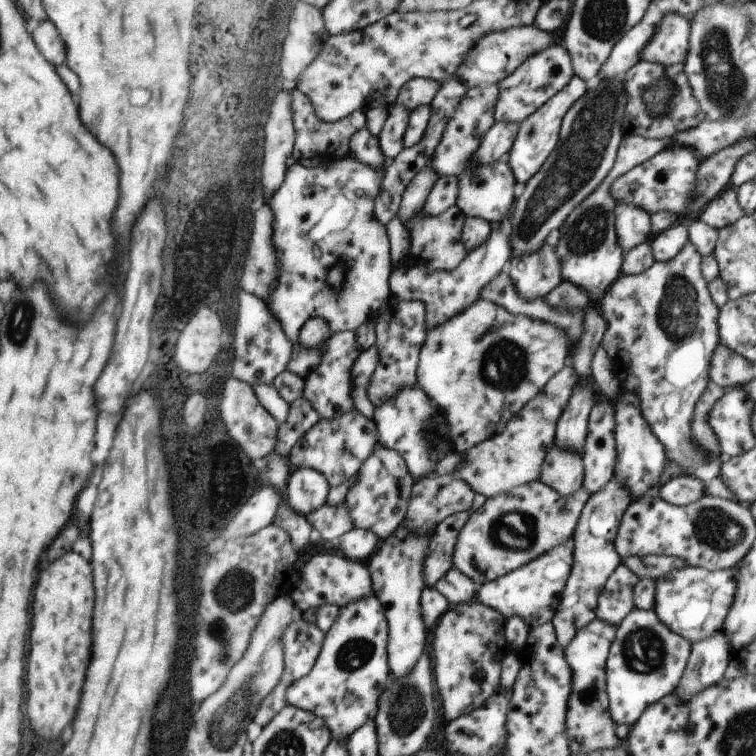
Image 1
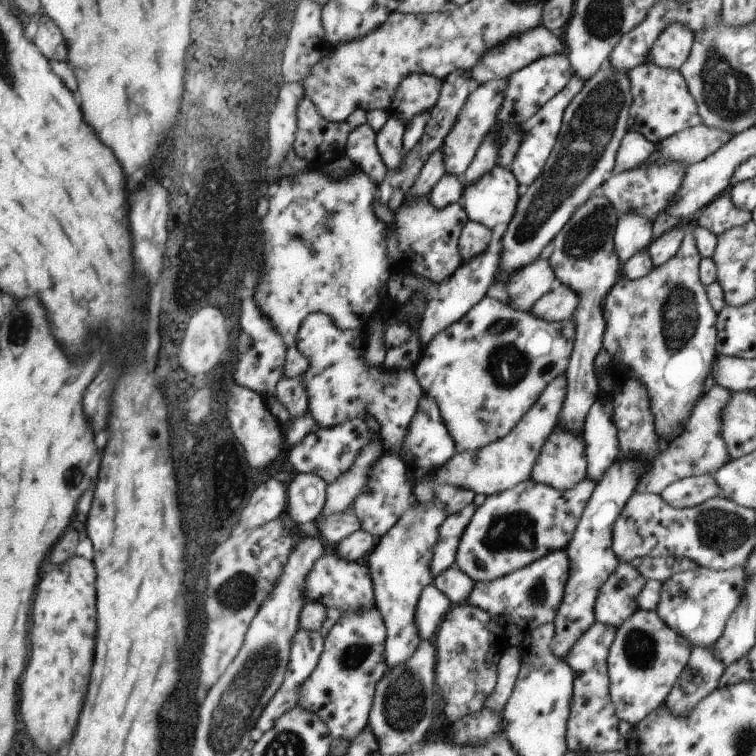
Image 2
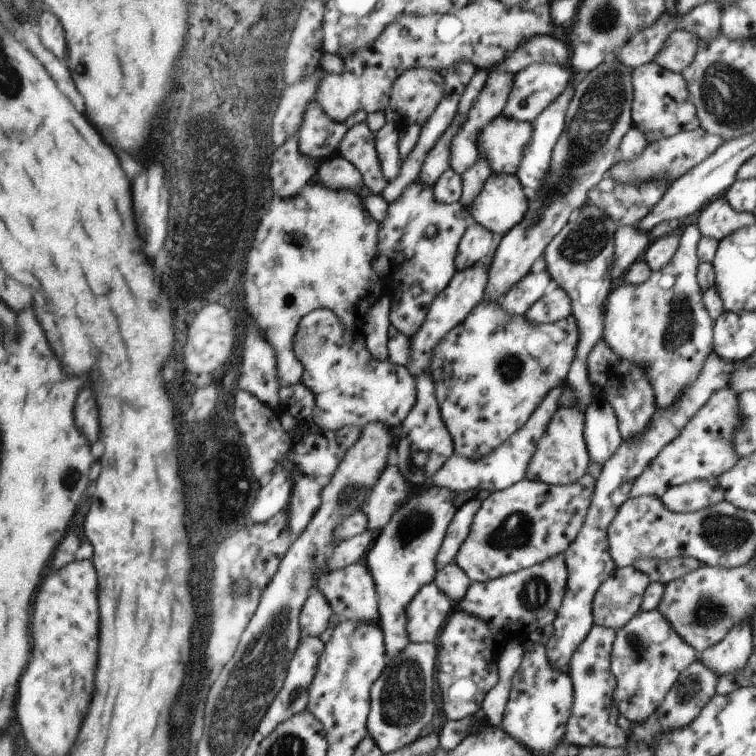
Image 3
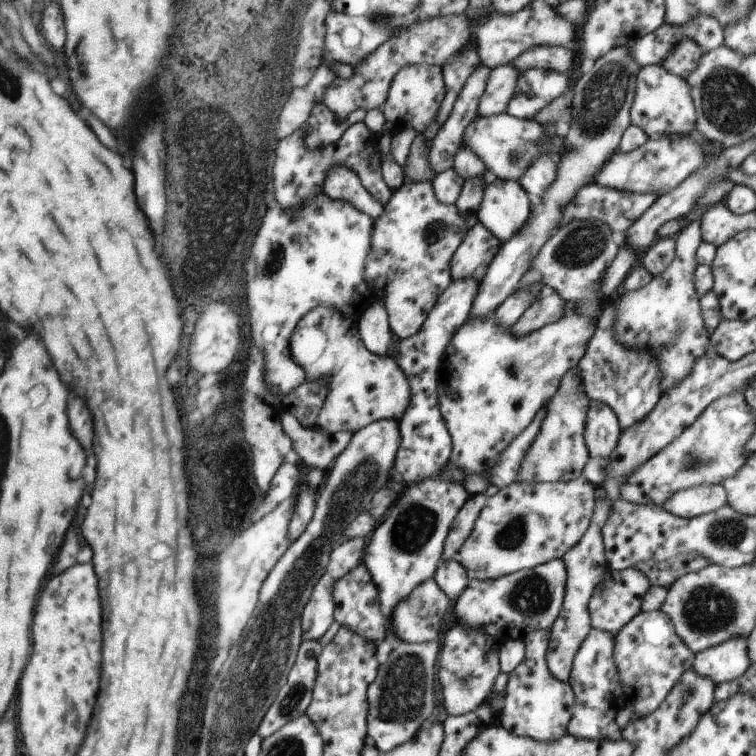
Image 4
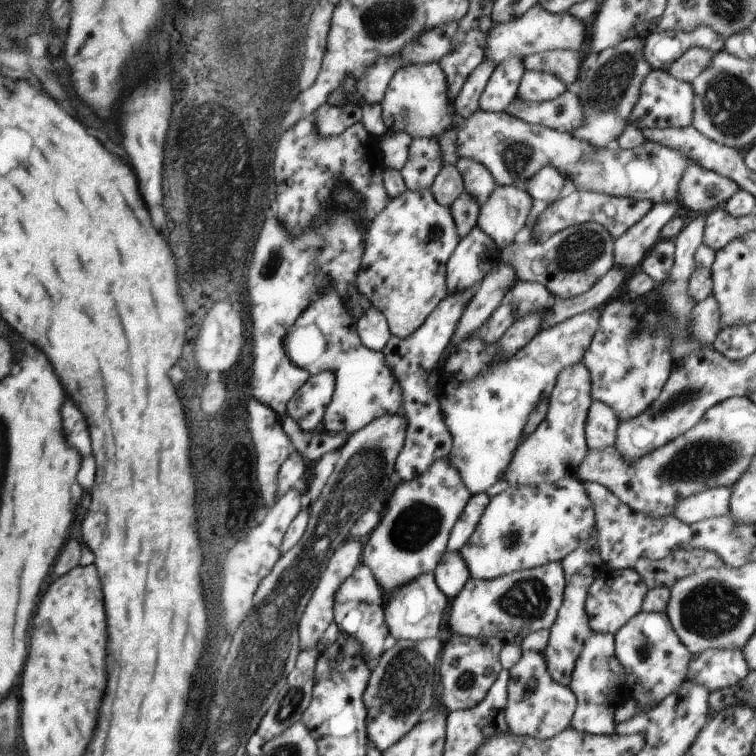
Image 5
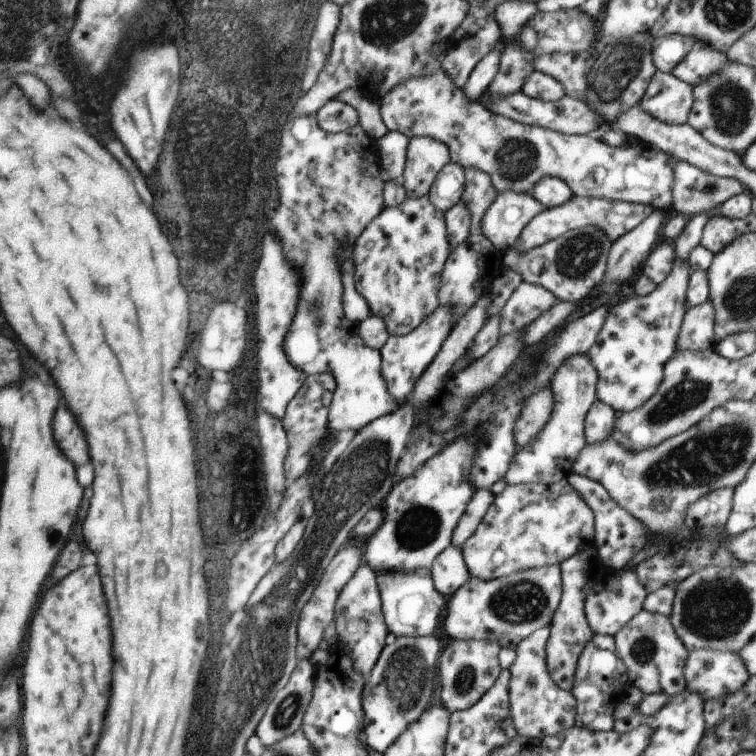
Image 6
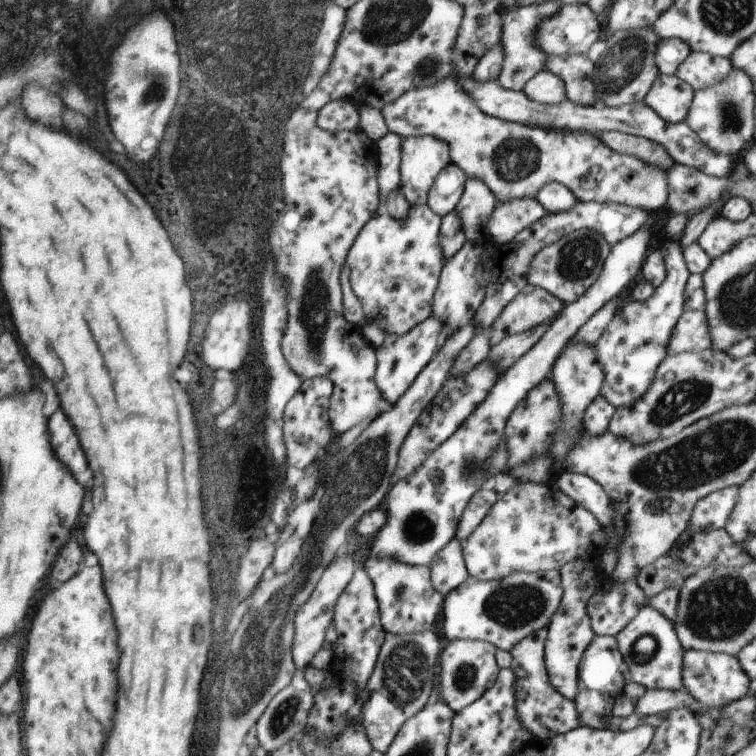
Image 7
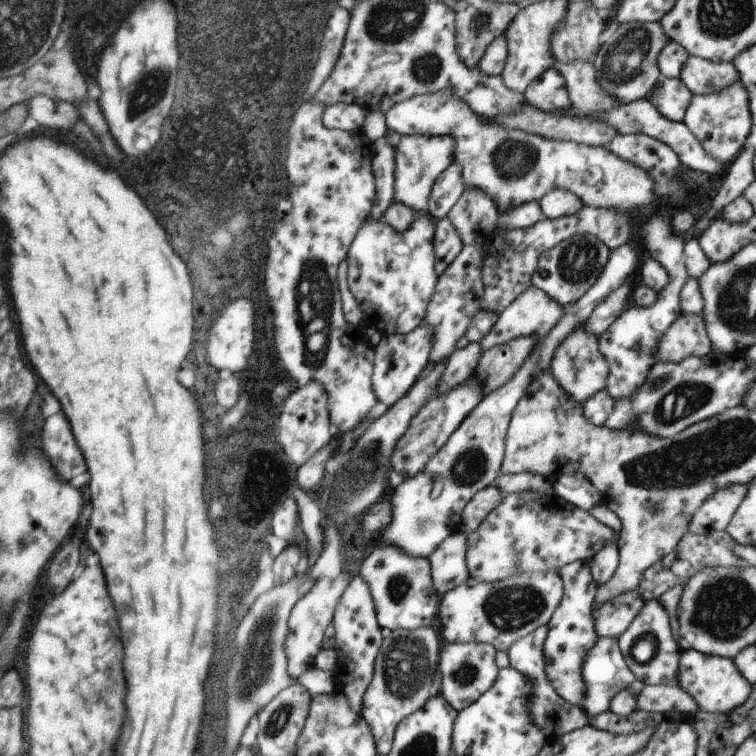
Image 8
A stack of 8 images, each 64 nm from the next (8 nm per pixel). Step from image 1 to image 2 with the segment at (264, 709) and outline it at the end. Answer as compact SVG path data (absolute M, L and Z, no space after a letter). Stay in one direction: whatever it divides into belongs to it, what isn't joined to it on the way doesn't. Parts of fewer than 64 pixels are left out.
M301 628L295 632L293 642L289 644L289 664L283 684L277 690L277 694L269 700L269 704L263 708L257 720L257 728L263 734L269 732L285 712L297 706L297 688L301 688L301 684L317 668L319 656L323 652L323 644L325 638L319 632L309 632Z

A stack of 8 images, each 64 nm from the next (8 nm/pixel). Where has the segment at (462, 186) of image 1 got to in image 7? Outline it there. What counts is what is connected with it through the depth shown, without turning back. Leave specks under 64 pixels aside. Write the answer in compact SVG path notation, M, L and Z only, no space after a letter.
M515 198L497 202L487 220L485 238L489 238L491 244L501 250L505 242L511 242L511 238L541 220L541 216L545 214L545 208L535 202L535 198Z

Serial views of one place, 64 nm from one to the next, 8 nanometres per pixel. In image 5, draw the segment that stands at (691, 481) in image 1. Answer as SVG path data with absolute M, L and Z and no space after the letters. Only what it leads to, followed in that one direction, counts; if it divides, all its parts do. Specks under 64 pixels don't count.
M723 486L715 488L703 488L701 492L693 492L689 496L681 496L673 504L671 516L685 522L685 524L697 524L699 520L711 518L711 516L721 516L729 512L731 506L731 490Z

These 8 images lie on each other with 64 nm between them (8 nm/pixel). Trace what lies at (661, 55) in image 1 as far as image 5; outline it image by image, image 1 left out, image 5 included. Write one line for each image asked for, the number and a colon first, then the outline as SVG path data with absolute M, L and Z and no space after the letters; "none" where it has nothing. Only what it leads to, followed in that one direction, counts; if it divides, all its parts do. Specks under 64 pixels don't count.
2: M685 22L667 24L645 60L661 68L679 70L691 52L691 44L693 44L693 30L685 26Z
3: M675 30L667 36L661 50L655 54L653 62L665 70L681 74L697 54L699 38L685 30Z
4: M683 36L671 46L669 54L659 60L659 66L685 80L685 76L689 76L689 72L697 68L697 60L701 60L701 52L703 52L701 46L697 46L693 38Z
5: M695 46L687 48L665 68L665 72L677 80L683 80L689 84L689 80L697 80L697 76L701 76L701 72L705 72L705 68L709 68L711 56L713 54L709 50L695 48Z

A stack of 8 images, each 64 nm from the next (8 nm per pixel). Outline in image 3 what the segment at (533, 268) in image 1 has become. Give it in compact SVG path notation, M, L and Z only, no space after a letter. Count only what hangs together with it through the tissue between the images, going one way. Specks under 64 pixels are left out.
M547 270L541 272L527 272L505 296L497 300L509 314L513 316L525 316L525 312L537 302L549 288L551 288L551 276Z

